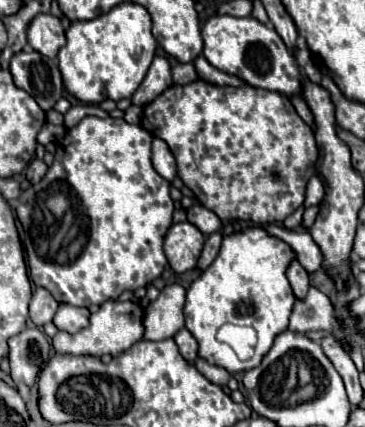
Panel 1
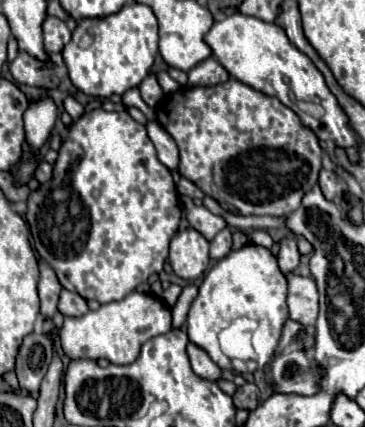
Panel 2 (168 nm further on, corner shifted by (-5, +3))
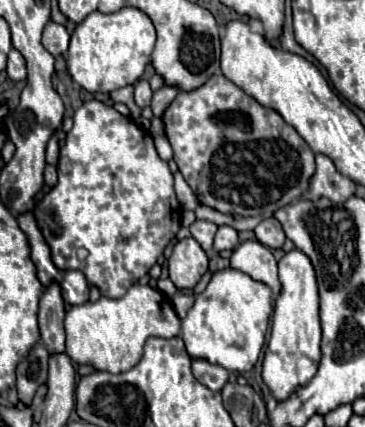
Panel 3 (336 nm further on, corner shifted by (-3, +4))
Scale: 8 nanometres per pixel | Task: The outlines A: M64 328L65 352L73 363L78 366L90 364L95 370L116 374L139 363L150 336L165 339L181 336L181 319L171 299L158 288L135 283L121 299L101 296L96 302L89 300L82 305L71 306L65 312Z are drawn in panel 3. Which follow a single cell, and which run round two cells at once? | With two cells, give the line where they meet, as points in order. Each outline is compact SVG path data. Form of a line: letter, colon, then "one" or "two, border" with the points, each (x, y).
A: one

